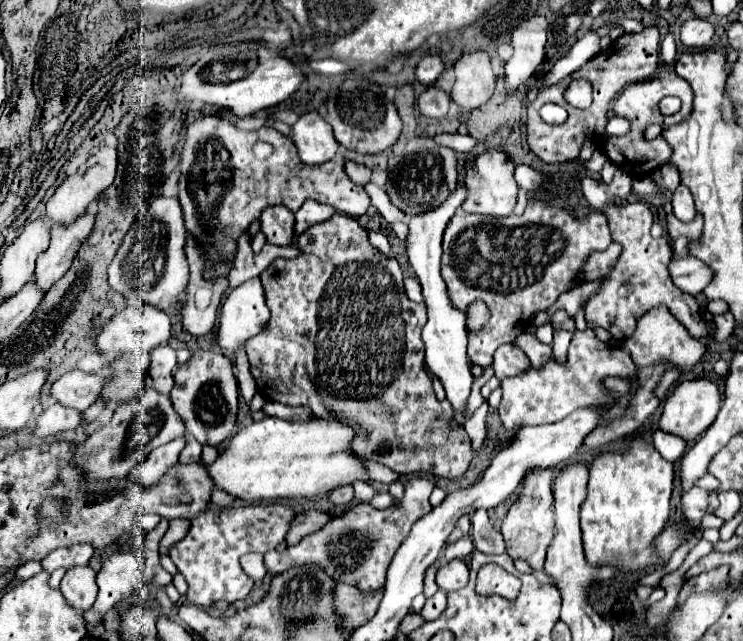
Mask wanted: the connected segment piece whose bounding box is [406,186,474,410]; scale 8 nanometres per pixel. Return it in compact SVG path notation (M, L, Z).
M458 186L456 192L452 192L452 196L436 210L420 214L420 216L412 216L410 224L408 224L408 236L406 236L406 246L408 246L408 258L410 264L416 272L416 278L422 284L422 296L428 308L428 322L422 330L422 342L426 346L426 368L436 374L446 390L446 398L450 400L450 404L460 410L464 408L468 396L470 396L470 388L474 382L474 376L470 372L470 360L466 356L466 346L468 346L468 332L466 332L466 316L464 312L452 308L448 294L446 294L446 284L440 276L440 256L442 256L442 234L444 228L448 224L448 220L452 218L452 214L456 212L456 208L464 202L466 198L466 188Z

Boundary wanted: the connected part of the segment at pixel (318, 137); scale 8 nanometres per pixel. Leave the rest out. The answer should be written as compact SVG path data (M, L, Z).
M310 110L296 120L290 136L304 164L324 164L340 146L334 138L332 126L316 110Z

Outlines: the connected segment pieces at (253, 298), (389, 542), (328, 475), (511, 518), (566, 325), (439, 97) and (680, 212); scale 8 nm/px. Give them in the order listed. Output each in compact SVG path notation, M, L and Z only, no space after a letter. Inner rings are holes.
M260 278L246 280L238 288L234 288L222 304L218 344L226 352L244 348L244 342L256 332L260 332L268 318L270 310L266 306L266 296Z
M412 476L404 482L404 498L390 508L378 510L370 504L358 504L348 508L346 514L334 518L322 530L306 536L296 546L288 546L284 552L268 552L264 556L264 566L268 574L280 574L292 566L300 566L306 562L318 562L324 566L328 576L336 582L356 584L360 590L376 590L382 588L386 582L388 566L408 536L412 524L432 510L428 496L434 488L432 476Z
M266 416L260 422L244 426L236 436L230 438L228 446L218 454L216 462L208 466L208 474L216 488L232 494L238 500L246 500L248 504L270 502L276 498L312 498L328 494L332 488L342 484L352 484L354 480L368 480L368 472L362 468L360 458L352 452L350 440L354 436L354 428L342 424L338 420L322 420L314 418L310 422L286 422L280 418Z
M554 466L540 468L540 472L532 472L520 490L516 490L516 500L510 506L504 522L502 522L502 536L506 542L506 552L512 558L522 558L530 564L532 570L542 570L546 548L554 536L554 510L552 510L552 480L554 480Z
M556 310L551 320L554 329L564 329L574 332L576 330L575 322L566 314L566 310Z
M434 86L434 88L426 88L420 94L420 98L418 98L418 110L426 118L442 118L442 116L446 116L450 102L452 100L450 100L448 92Z
M678 186L674 198L672 198L672 206L674 206L674 216L680 222L690 222L696 215L696 208L690 190L686 186Z

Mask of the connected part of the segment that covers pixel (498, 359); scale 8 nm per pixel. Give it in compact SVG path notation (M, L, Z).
M513 343L502 344L496 352L494 352L494 374L498 380L504 380L508 376L516 376L520 372L524 372L528 368L530 360L528 356Z

